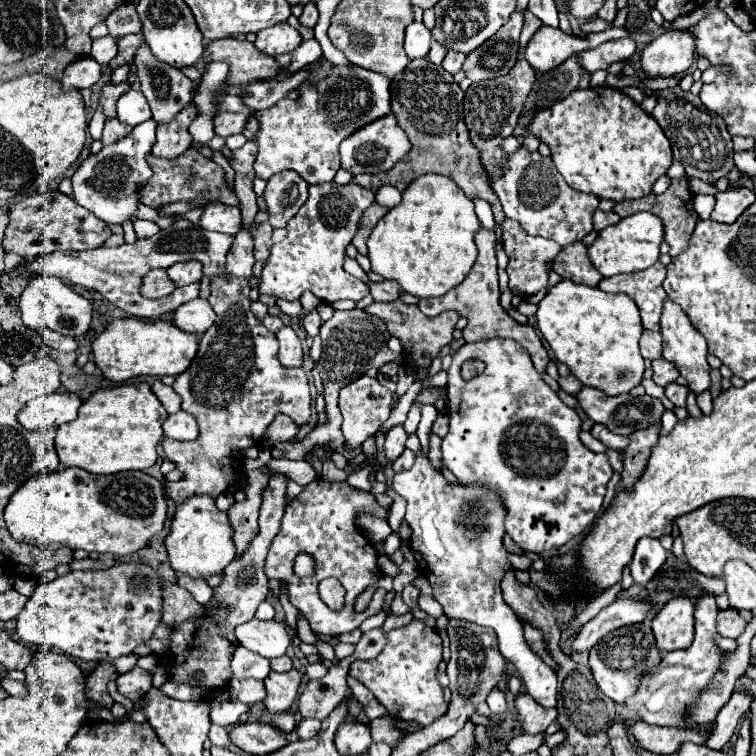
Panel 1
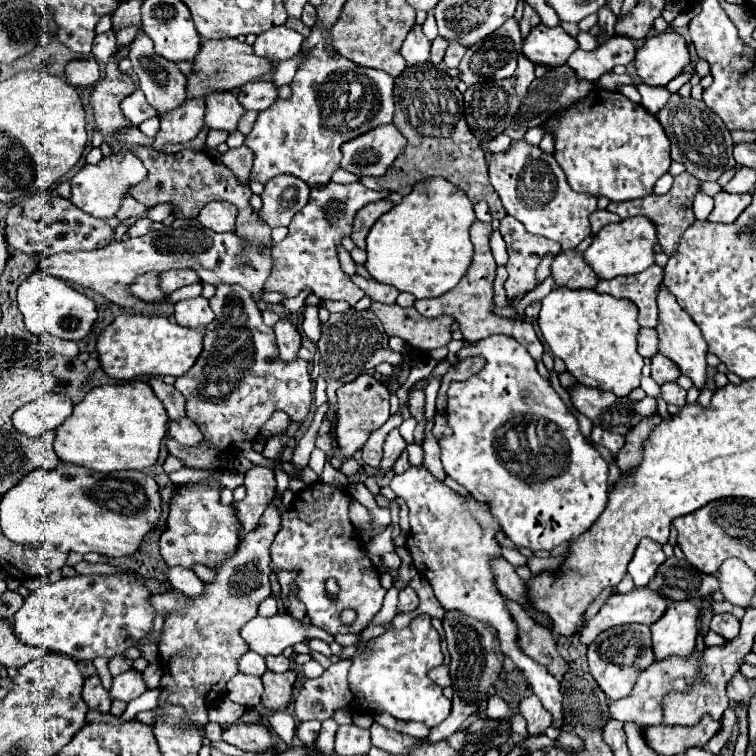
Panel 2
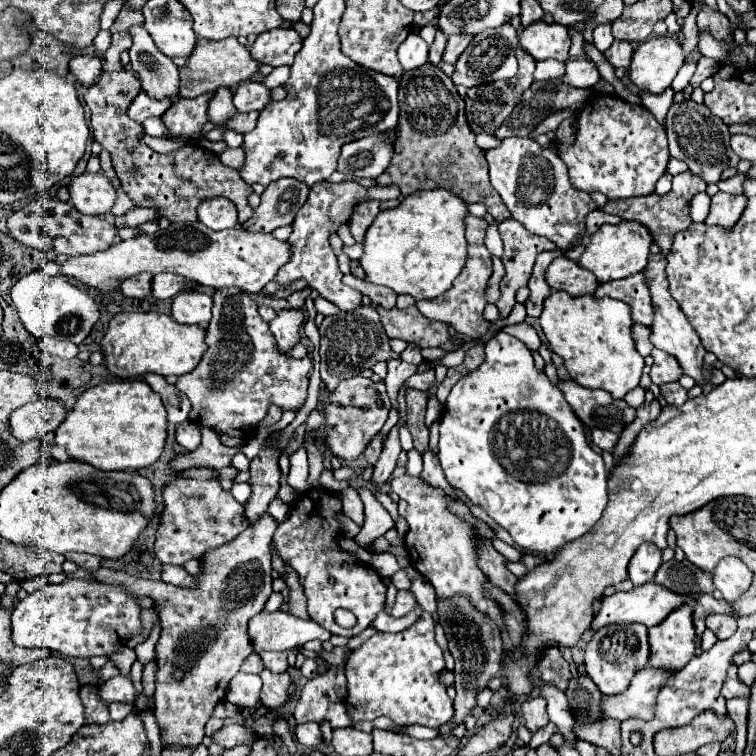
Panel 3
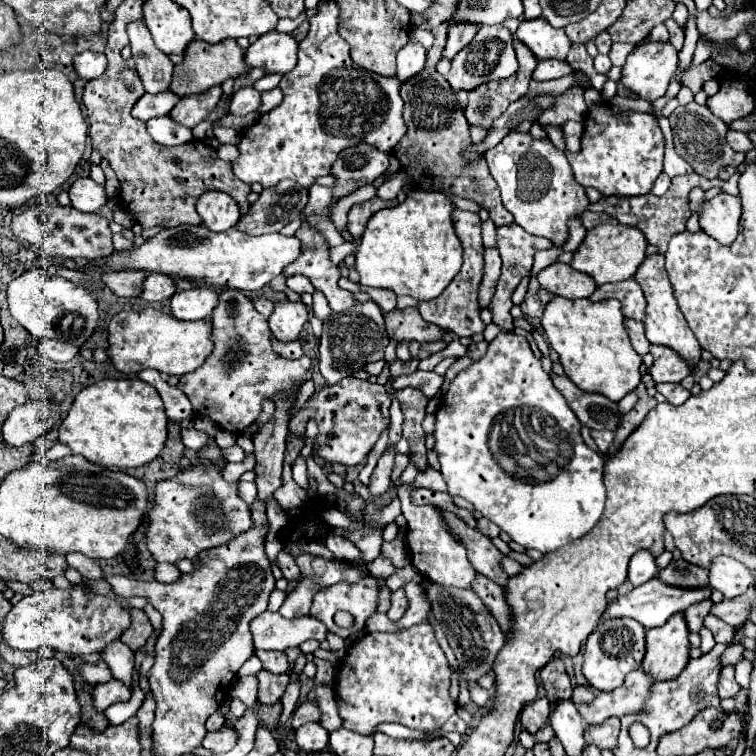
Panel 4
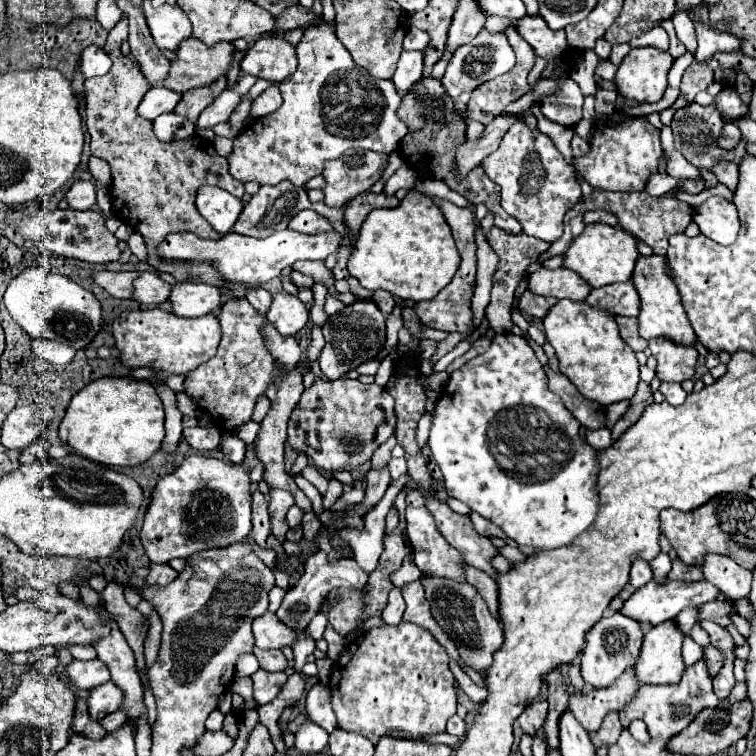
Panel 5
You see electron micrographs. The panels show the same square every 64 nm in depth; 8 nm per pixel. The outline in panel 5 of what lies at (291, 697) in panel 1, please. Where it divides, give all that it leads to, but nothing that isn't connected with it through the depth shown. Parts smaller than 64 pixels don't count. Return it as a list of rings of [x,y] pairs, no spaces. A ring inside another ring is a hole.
[[[258,670],[252,674],[252,680],[254,680],[254,700],[262,706],[262,704],[272,702],[280,694],[288,676],[286,676],[286,672],[272,674],[266,670]]]

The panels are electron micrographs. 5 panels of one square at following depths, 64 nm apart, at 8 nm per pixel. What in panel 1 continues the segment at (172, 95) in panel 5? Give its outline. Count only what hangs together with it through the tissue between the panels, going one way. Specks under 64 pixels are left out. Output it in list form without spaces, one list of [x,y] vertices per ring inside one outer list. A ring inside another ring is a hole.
[[[128,90],[124,96],[120,96],[120,100],[116,102],[116,112],[118,112],[118,120],[130,126],[152,118],[148,102],[144,100],[144,94],[138,90]]]

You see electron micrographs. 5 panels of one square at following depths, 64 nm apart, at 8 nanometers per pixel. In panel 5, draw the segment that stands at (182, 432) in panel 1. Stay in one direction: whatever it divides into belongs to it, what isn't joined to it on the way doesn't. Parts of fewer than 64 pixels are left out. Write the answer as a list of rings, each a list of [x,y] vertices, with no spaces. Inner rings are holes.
[[[184,428],[184,440],[196,450],[212,450],[220,444],[218,428]]]

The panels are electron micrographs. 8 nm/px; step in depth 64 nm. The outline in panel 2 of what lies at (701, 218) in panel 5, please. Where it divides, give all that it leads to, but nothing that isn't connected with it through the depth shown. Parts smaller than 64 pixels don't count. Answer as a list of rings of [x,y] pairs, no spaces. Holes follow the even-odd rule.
[[[718,192],[714,196],[714,210],[708,216],[710,222],[722,222],[722,224],[732,224],[742,212],[744,208],[752,202],[752,196],[746,194],[730,194],[730,192]]]

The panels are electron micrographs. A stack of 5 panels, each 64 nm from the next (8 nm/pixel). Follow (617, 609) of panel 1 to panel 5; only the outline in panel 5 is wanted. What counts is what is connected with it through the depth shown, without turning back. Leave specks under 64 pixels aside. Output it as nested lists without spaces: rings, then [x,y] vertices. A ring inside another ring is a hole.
[[[650,580],[648,584],[644,584],[642,588],[638,588],[620,608],[620,612],[624,616],[630,616],[642,624],[648,624],[648,626],[658,626],[666,620],[672,620],[678,612],[682,612],[684,608],[688,606],[700,606],[704,602],[710,602],[716,598],[720,590],[714,588],[712,584],[708,584],[706,580],[704,582],[696,582],[696,584],[688,584],[688,582],[656,582],[656,580]]]

